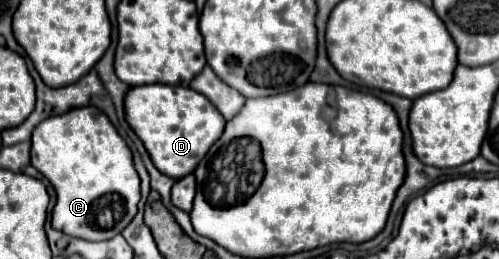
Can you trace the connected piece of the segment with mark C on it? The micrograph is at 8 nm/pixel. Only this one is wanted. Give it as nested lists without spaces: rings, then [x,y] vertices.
[[[78,107],[38,123],[32,133],[30,163],[52,183],[58,195],[52,209],[52,229],[84,241],[108,241],[134,219],[140,201],[140,177],[128,145],[100,109]]]

